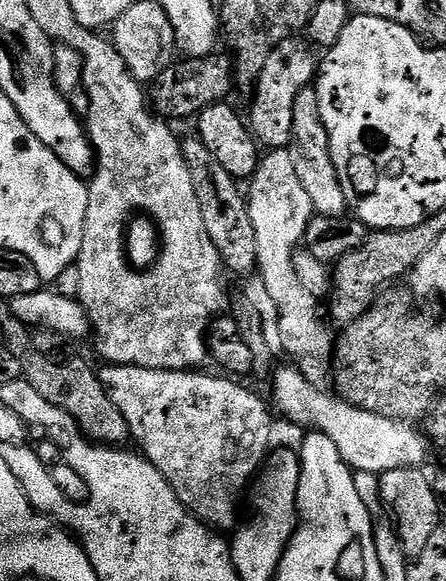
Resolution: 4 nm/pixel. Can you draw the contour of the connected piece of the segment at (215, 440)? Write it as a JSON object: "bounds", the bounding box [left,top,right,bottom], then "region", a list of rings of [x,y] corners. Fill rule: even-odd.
{"bounds":[101,365,273,531],"region":[[[136,365],[107,367],[101,373],[102,383],[109,383],[106,389],[111,402],[121,403],[121,415],[125,415],[128,430],[137,423],[167,423],[169,445],[167,453],[159,453],[157,468],[170,479],[179,502],[187,506],[205,525],[219,531],[234,530],[241,513],[241,498],[249,482],[260,472],[261,466],[273,449],[271,443],[271,413],[255,393],[250,393],[235,379],[226,376],[206,377],[203,371],[164,371],[162,369],[139,369]]]}

